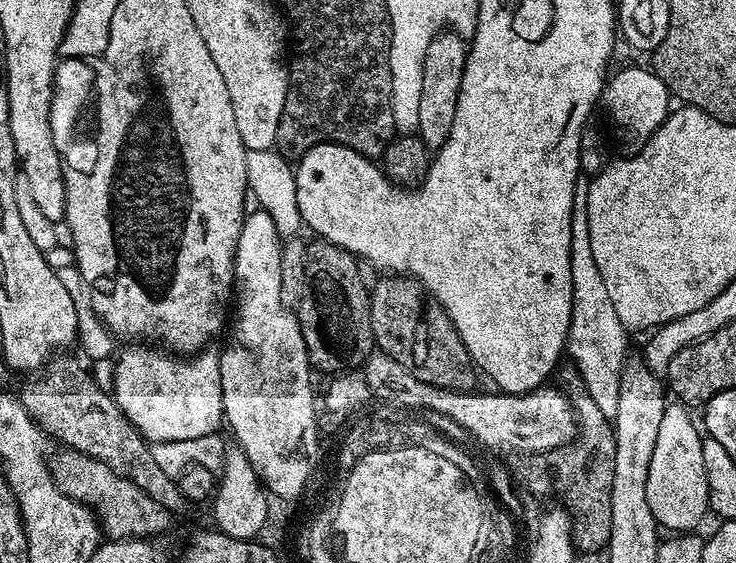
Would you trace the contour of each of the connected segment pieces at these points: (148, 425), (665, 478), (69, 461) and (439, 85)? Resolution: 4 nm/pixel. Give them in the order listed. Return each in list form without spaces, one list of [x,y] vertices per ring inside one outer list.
[[[128,348],[120,361],[115,361],[111,395],[118,407],[152,444],[186,442],[219,433],[220,424],[222,428],[225,423],[219,355],[204,350],[191,358],[181,358],[164,352]]]
[[[672,402],[665,407],[662,422],[658,426],[658,442],[654,442],[654,454],[650,458],[650,474],[646,478],[646,502],[650,502],[652,517],[661,529],[669,528],[672,534],[691,533],[699,526],[700,519],[710,512],[704,469],[704,440],[697,421],[695,424],[691,414],[684,408],[687,407],[680,402]]]
[[[64,450],[51,461],[52,479],[66,495],[92,509],[103,535],[108,540],[138,540],[156,538],[168,528],[170,513],[154,498],[150,498],[134,482],[122,478],[106,462],[96,460],[87,452]]]
[[[441,30],[439,34],[430,42],[426,50],[426,58],[422,66],[422,94],[418,98],[418,122],[416,123],[418,135],[430,150],[442,147],[446,138],[450,134],[450,126],[454,126],[454,114],[456,113],[456,103],[460,97],[460,87],[464,77],[464,67],[468,61],[469,45],[465,37],[451,30]]]

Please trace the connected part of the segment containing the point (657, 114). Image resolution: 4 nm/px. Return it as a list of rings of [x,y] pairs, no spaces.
[[[632,66],[616,74],[614,72],[607,79],[602,93],[602,102],[606,104],[616,138],[621,143],[619,153],[624,156],[633,156],[644,148],[646,142],[668,116],[671,107],[668,88],[655,72],[644,68]]]

